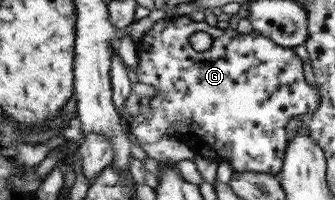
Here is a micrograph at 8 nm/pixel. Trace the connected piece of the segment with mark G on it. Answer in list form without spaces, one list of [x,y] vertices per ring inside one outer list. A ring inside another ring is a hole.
[[[189,17],[163,18],[151,25],[148,32],[137,42],[137,46],[140,59],[138,69],[135,71],[137,77],[141,83],[146,83],[156,89],[156,95],[150,98],[149,114],[137,127],[131,130],[134,140],[138,143],[153,143],[161,138],[171,137],[185,143],[197,157],[214,161],[216,164],[220,161],[230,161],[232,169],[238,172],[268,173],[276,176],[283,161],[285,147],[287,147],[288,139],[285,127],[288,121],[294,119],[299,114],[313,113],[319,105],[318,91],[305,82],[301,69],[302,61],[294,54],[293,49],[275,45],[274,41],[253,31],[248,34],[238,34],[229,27],[220,30],[215,26],[207,25],[204,21],[199,21],[199,23],[192,21]],[[197,31],[205,31],[212,38],[211,46],[205,51],[193,50],[187,41],[189,35],[193,35]]]

